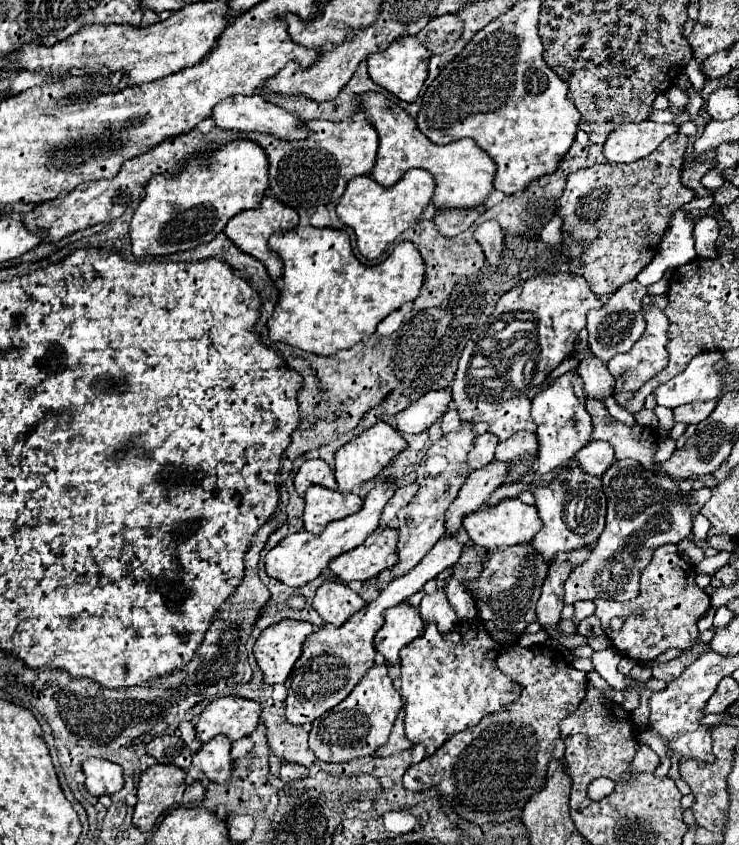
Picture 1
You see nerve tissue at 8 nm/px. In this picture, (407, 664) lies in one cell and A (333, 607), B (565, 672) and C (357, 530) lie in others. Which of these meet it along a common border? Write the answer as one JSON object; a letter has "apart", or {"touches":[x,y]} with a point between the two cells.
{"A":"apart","B":{"touches":[486,714]},"C":"apart"}

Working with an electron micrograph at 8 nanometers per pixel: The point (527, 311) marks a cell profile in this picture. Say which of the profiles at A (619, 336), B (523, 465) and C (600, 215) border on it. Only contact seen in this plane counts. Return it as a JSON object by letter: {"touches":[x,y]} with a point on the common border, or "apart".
{"A":{"touches":[589,311]},"B":{"touches":[516,432]},"C":{"touches":[587,283]}}

